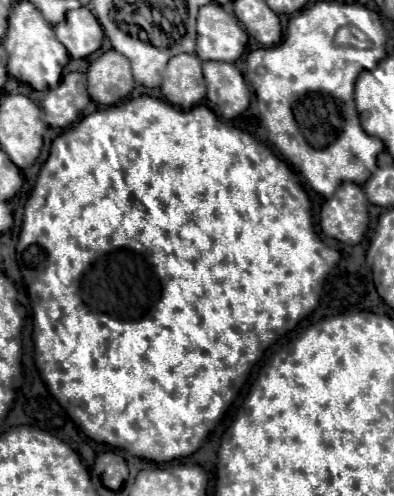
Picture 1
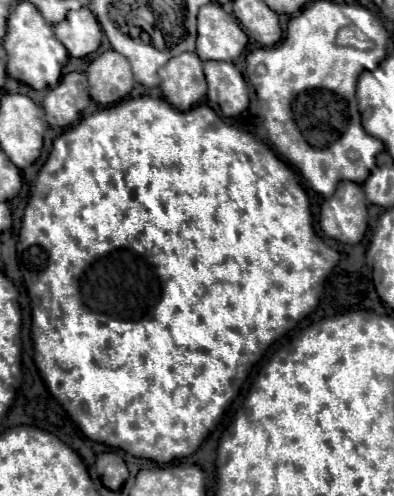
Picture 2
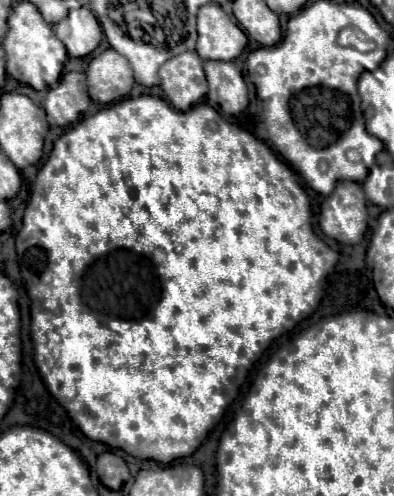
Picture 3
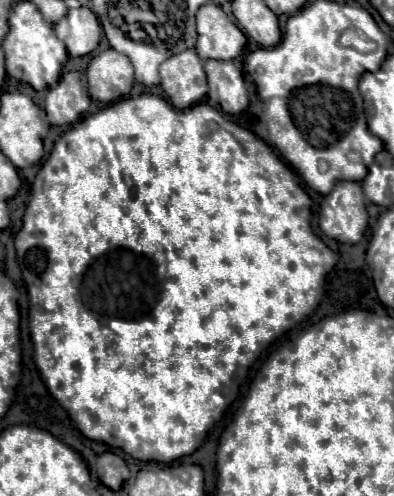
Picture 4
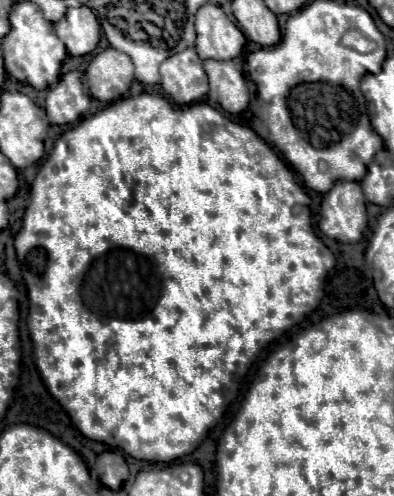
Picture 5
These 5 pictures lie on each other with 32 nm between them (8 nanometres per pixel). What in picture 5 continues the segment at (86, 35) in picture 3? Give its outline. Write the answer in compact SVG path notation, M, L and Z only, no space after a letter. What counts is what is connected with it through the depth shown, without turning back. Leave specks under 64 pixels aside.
M88 6L70 8L64 20L54 24L56 36L66 44L70 56L90 54L100 42L100 22Z

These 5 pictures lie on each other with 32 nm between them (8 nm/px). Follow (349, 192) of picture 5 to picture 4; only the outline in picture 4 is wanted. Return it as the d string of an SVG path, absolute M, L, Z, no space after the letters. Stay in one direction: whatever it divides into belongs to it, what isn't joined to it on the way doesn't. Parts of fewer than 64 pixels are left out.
M340 182L324 198L326 208L320 208L320 230L338 242L358 244L366 230L368 212L364 192L358 182Z

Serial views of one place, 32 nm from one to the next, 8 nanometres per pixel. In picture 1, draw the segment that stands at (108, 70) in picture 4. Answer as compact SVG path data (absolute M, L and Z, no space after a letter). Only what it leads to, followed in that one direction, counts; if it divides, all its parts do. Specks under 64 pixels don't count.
M108 50L92 62L86 76L90 98L102 106L120 102L134 88L130 60L116 50Z

